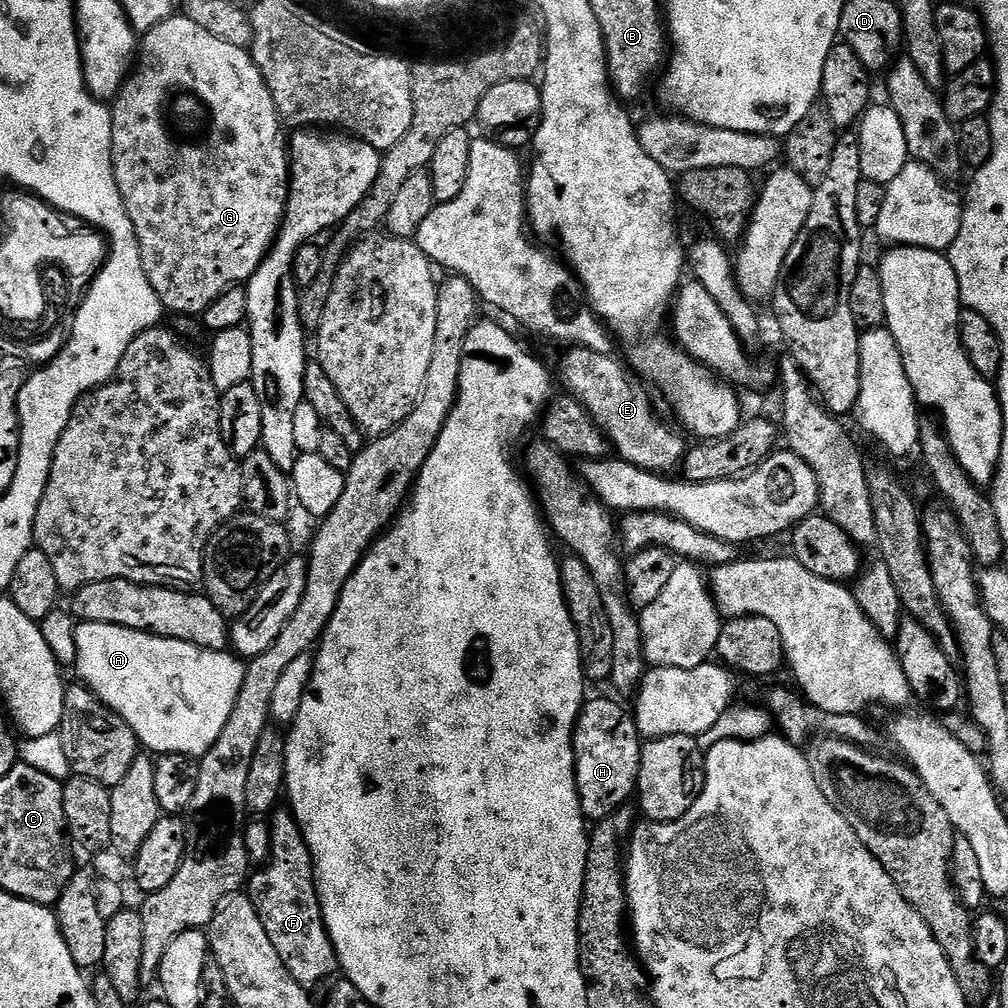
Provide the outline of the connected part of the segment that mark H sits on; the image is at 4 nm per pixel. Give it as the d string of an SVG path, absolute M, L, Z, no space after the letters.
M604 696L597 700L585 699L576 720L576 729L572 731L576 789L580 809L588 822L599 822L613 816L629 803L628 799L633 799L636 791L642 737L636 729L635 715L629 709L627 712L619 699L611 699L607 700Z

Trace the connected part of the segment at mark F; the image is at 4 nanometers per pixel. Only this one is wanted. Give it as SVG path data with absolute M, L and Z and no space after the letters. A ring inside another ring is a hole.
M273 811L270 816L268 861L249 875L246 894L254 910L258 910L258 918L274 945L274 950L278 950L282 966L286 966L294 982L298 982L306 990L313 990L323 980L331 981L337 975L336 951L324 925L320 896L316 892L316 871L312 865L312 855L306 846L306 838L291 811L280 811Z

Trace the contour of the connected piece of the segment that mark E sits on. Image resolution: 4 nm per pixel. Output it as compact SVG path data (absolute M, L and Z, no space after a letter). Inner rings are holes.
M572 346L569 349L569 352L560 360L560 380L564 383L563 391L567 395L573 396L588 411L590 418L594 418L596 425L604 432L604 437L607 438L611 451L619 459L630 462L647 472L675 473L672 471L675 468L677 471L684 463L685 437L675 427L672 429L660 417L659 410L652 405L652 396L648 393L650 391L649 385L639 376L633 374L627 363L619 364L614 358L615 355L598 354L594 350L579 346Z

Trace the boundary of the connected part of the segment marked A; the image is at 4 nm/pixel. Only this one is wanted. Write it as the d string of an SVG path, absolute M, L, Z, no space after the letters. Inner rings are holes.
M80 622L76 625L76 641L78 642L78 658L76 659L75 671L80 671L79 679L99 700L110 710L114 710L120 717L128 723L134 730L137 741L144 744L149 753L167 754L177 752L180 756L190 756L193 758L203 757L204 753L209 752L218 742L226 722L230 722L230 710L234 710L234 702L238 702L238 690L242 690L244 681L245 661L241 657L233 654L231 651L215 652L194 646L190 642L178 642L170 638L154 636L150 632L139 632L130 630L126 626L110 626L106 622Z

